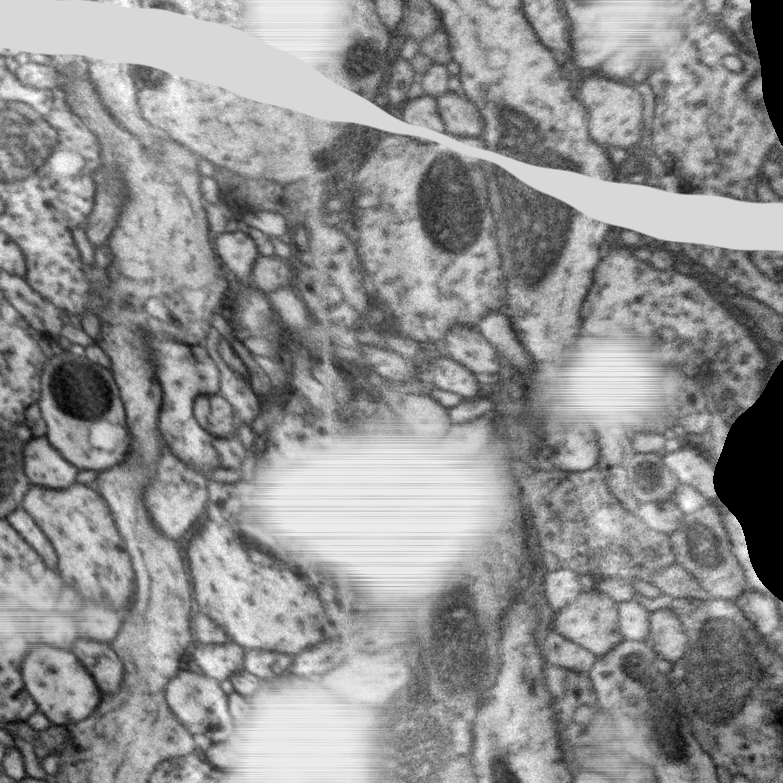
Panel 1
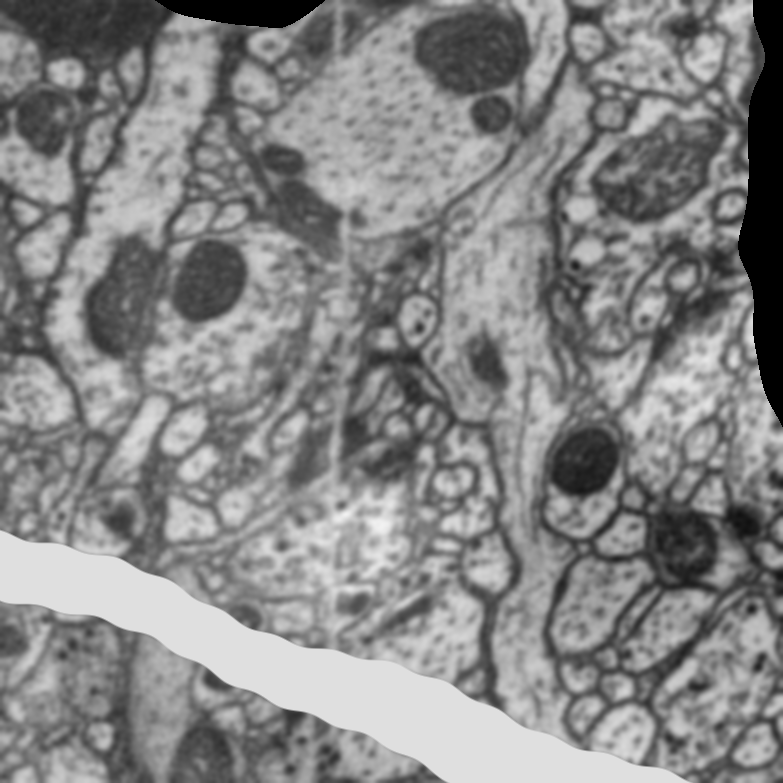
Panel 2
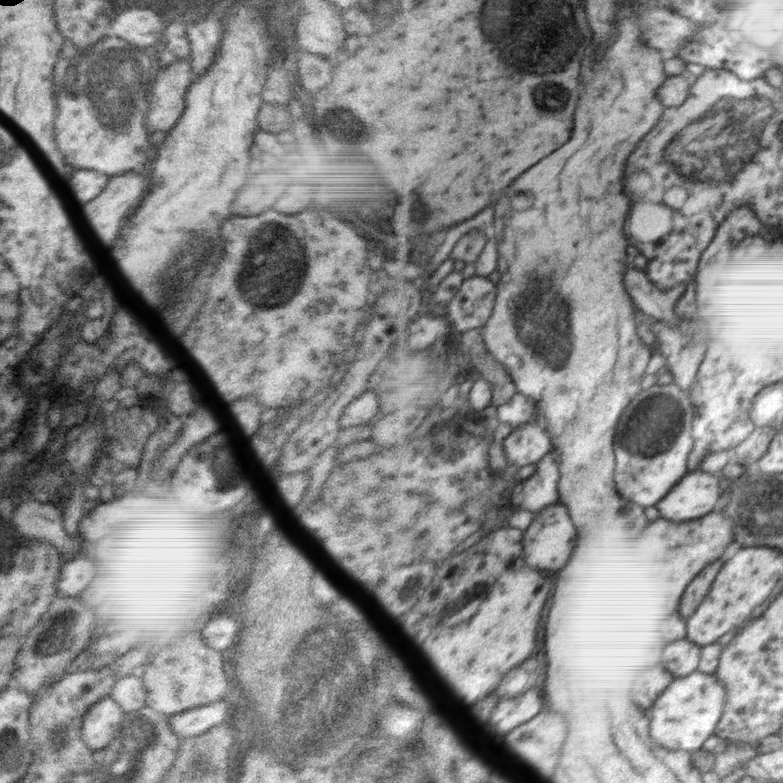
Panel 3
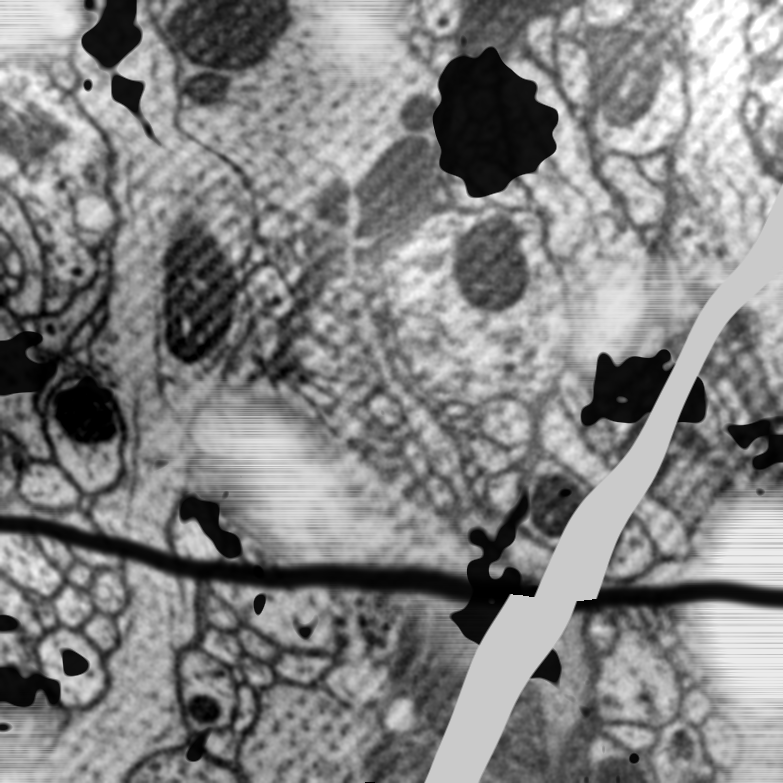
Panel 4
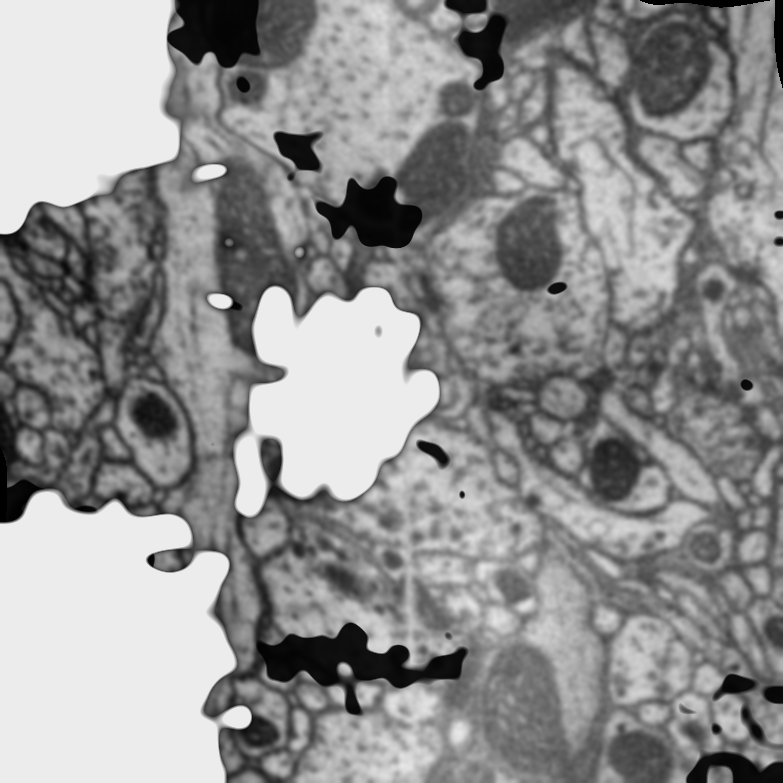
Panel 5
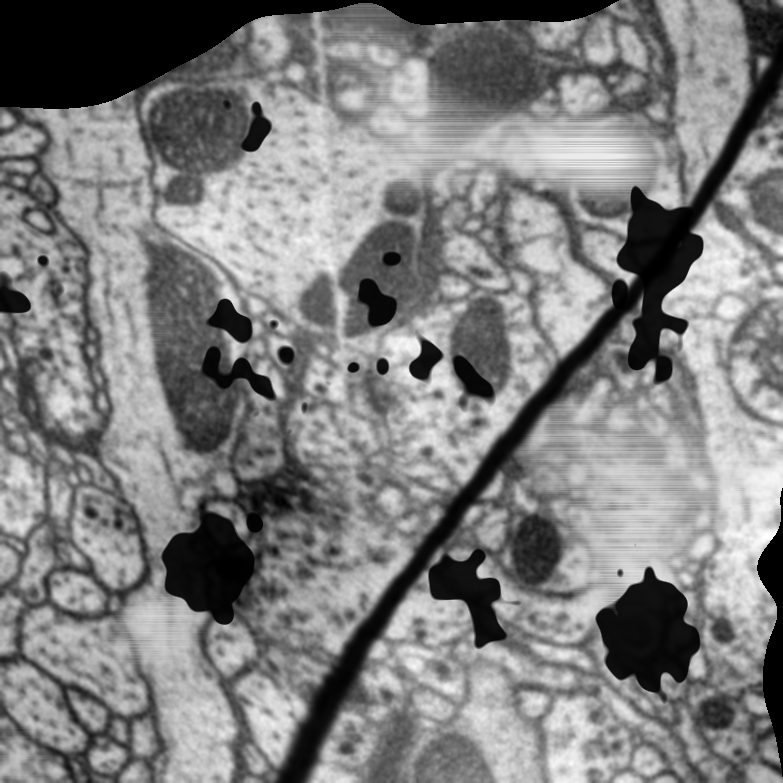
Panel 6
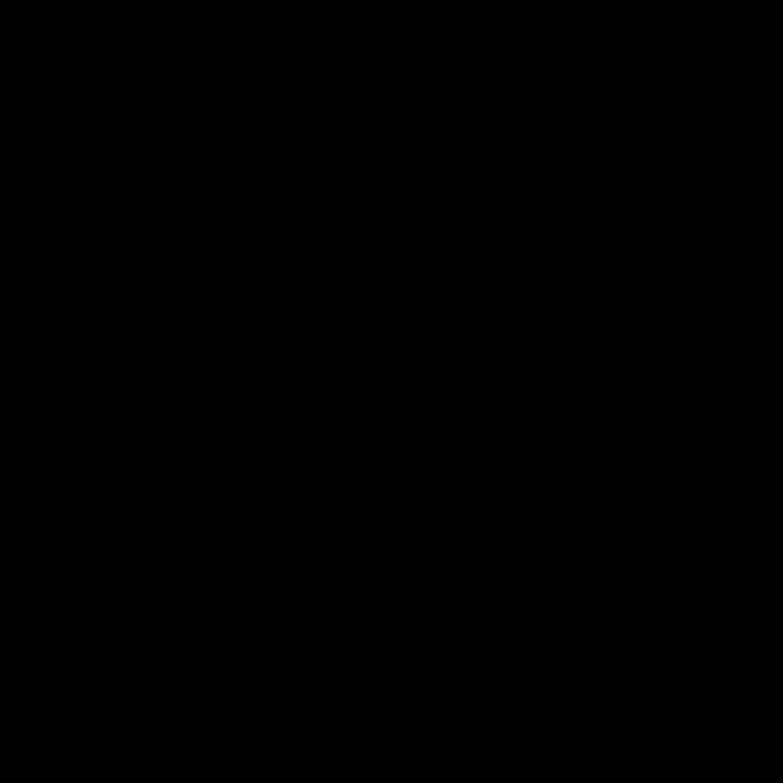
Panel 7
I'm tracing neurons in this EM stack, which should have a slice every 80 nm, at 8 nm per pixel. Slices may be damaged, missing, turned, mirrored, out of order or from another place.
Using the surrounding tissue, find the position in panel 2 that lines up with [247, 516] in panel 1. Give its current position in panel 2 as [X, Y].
[424, 580]

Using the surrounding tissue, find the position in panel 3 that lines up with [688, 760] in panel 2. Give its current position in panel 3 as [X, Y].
[762, 724]

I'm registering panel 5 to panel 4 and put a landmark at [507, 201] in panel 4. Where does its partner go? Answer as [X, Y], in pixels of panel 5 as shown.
[543, 182]

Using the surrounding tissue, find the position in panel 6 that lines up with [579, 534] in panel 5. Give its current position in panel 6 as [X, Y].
[507, 615]

